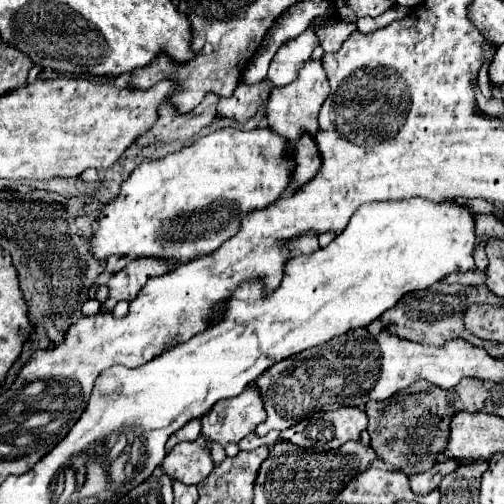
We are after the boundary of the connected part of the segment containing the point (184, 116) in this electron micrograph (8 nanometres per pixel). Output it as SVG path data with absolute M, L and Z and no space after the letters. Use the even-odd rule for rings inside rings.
M208 94L192 112L178 112L170 102L164 102L160 106L158 122L146 134L142 134L136 144L148 146L154 142L174 142L192 138L216 118L218 100L218 94Z

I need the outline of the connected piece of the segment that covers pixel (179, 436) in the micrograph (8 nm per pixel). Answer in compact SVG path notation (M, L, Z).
M194 420L194 422L188 422L186 426L182 426L182 430L174 432L168 442L166 442L166 450L172 450L178 442L184 442L184 440L198 440L200 436L200 420Z

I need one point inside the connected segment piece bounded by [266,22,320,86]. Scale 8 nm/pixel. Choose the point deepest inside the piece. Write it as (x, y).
(286, 64)

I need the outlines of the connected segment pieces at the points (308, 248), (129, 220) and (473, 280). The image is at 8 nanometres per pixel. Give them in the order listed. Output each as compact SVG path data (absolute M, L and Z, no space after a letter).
M308 232L308 234L302 234L298 238L290 238L286 242L288 246L288 252L290 256L296 256L296 254L310 254L312 250L318 250L318 234L316 232Z
M226 126L202 136L198 142L182 148L180 152L158 160L144 158L142 164L122 182L118 196L102 206L100 216L92 224L92 258L104 262L116 254L126 258L162 258L182 264L214 252L222 242L238 232L246 214L276 202L288 188L294 160L288 156L286 144L288 142L282 136L270 132L268 128L246 132Z
M468 270L468 272L454 272L454 274L448 274L444 280L448 282L460 282L460 284L470 284L470 286L478 286L478 284L484 284L486 282L486 272L484 270Z

